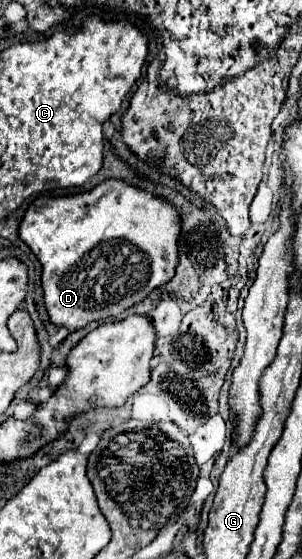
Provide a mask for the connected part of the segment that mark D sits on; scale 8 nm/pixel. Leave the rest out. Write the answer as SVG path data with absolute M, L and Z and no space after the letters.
M106 179L86 193L36 197L26 211L18 233L42 263L44 301L52 323L76 331L90 321L118 317L128 307L146 299L150 291L168 283L178 265L180 231L178 213L170 203L166 203L166 199L158 199L156 195L128 185L122 179Z

